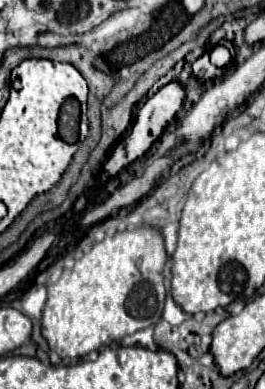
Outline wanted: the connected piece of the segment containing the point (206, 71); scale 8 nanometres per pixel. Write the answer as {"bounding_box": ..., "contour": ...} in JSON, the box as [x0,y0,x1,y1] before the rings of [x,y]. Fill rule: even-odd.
{"bounding_box":[192,49,230,81],"contour":[[[206,49],[206,53],[192,65],[192,75],[198,79],[198,81],[210,81],[210,79],[214,79],[214,77],[222,77],[226,71],[228,71],[228,67],[230,65],[226,65],[224,69],[218,69],[218,67],[214,67],[212,63],[210,63],[210,49]]]}

